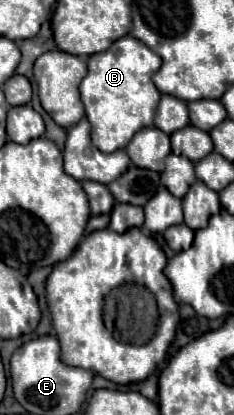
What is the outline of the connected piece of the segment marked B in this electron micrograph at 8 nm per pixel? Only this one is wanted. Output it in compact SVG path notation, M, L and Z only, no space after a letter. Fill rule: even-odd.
M131 35L121 37L109 51L91 55L87 59L89 73L79 85L81 101L85 105L87 119L93 127L93 145L101 153L113 153L125 149L129 139L145 127L153 125L155 109L161 99L161 93L153 85L151 77L161 67L161 57L145 47L141 41Z

